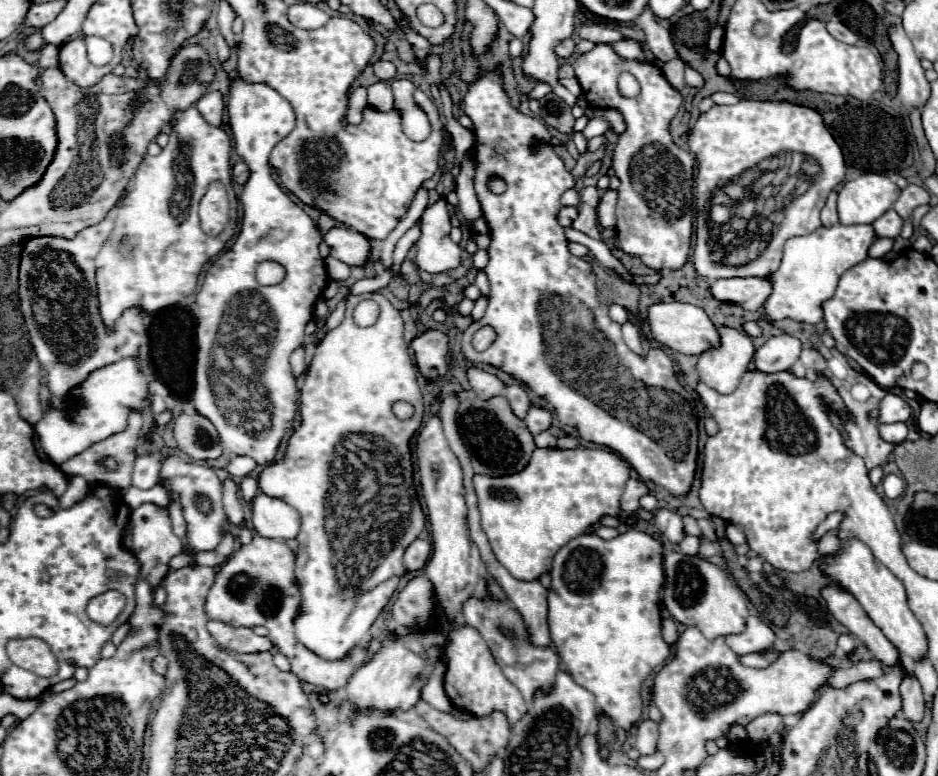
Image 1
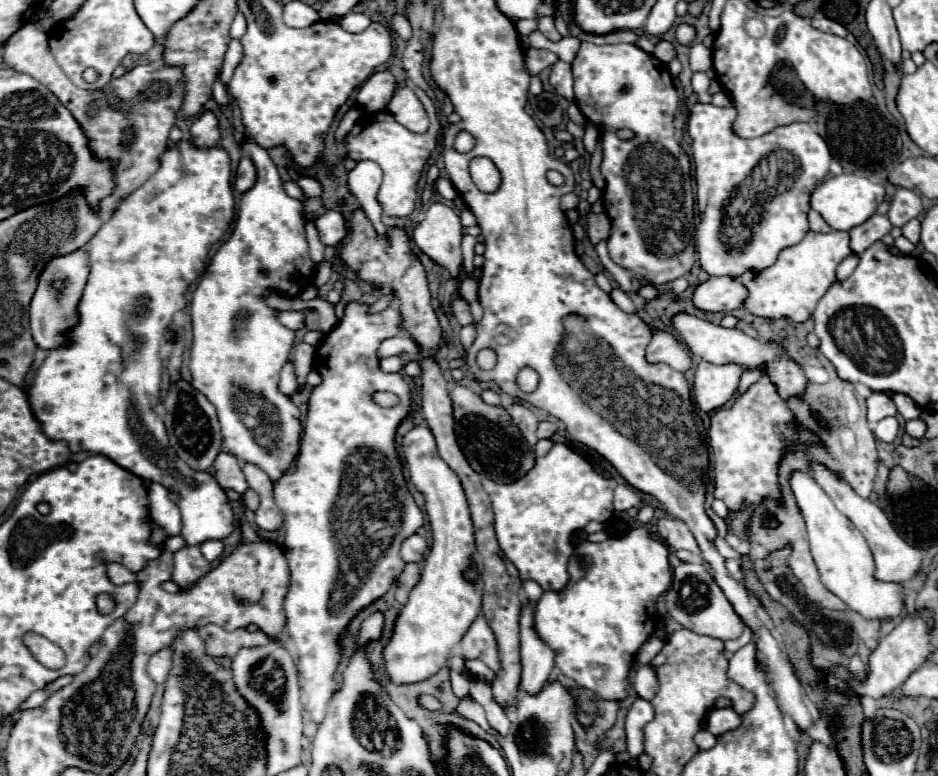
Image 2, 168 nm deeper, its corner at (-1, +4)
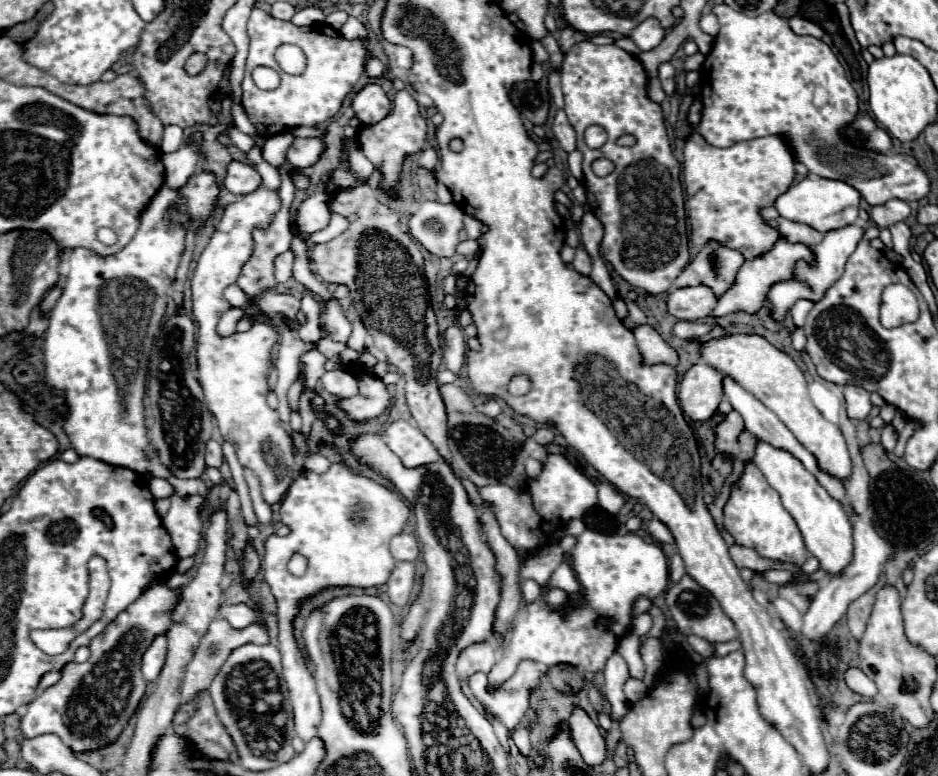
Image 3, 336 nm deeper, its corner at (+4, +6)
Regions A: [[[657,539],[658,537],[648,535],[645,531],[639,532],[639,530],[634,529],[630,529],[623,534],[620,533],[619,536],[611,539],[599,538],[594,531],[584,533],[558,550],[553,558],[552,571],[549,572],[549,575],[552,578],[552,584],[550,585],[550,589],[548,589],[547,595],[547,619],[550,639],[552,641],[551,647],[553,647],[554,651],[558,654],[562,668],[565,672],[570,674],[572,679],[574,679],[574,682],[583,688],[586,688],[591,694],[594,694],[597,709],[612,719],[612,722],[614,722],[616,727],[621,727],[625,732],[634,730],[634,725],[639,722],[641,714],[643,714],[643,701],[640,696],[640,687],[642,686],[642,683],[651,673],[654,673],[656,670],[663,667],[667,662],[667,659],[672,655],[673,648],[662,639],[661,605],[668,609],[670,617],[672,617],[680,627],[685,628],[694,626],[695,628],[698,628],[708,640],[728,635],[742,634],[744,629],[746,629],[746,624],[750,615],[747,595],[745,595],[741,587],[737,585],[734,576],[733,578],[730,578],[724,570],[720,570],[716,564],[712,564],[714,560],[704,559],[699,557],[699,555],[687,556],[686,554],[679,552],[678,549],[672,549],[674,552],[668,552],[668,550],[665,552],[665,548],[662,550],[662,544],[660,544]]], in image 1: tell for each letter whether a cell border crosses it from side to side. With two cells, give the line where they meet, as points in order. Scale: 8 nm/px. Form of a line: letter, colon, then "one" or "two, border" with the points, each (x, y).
A: two, border (664, 551), (662, 555), (664, 581), (660, 597), (662, 604)

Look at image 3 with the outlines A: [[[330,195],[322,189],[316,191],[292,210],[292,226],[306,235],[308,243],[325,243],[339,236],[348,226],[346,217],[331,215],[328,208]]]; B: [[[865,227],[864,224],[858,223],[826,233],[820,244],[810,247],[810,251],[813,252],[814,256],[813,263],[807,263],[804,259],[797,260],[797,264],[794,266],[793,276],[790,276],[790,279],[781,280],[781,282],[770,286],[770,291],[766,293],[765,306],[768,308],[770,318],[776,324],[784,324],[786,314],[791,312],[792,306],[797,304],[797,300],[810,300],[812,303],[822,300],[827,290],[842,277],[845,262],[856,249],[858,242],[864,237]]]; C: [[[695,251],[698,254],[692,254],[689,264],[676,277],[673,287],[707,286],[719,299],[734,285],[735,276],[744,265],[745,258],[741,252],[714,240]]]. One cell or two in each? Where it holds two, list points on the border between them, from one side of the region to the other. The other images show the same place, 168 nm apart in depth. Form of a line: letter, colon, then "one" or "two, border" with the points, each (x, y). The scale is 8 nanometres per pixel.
A: two, border (331, 215), (327, 225), (306, 236)
B: one
C: one

